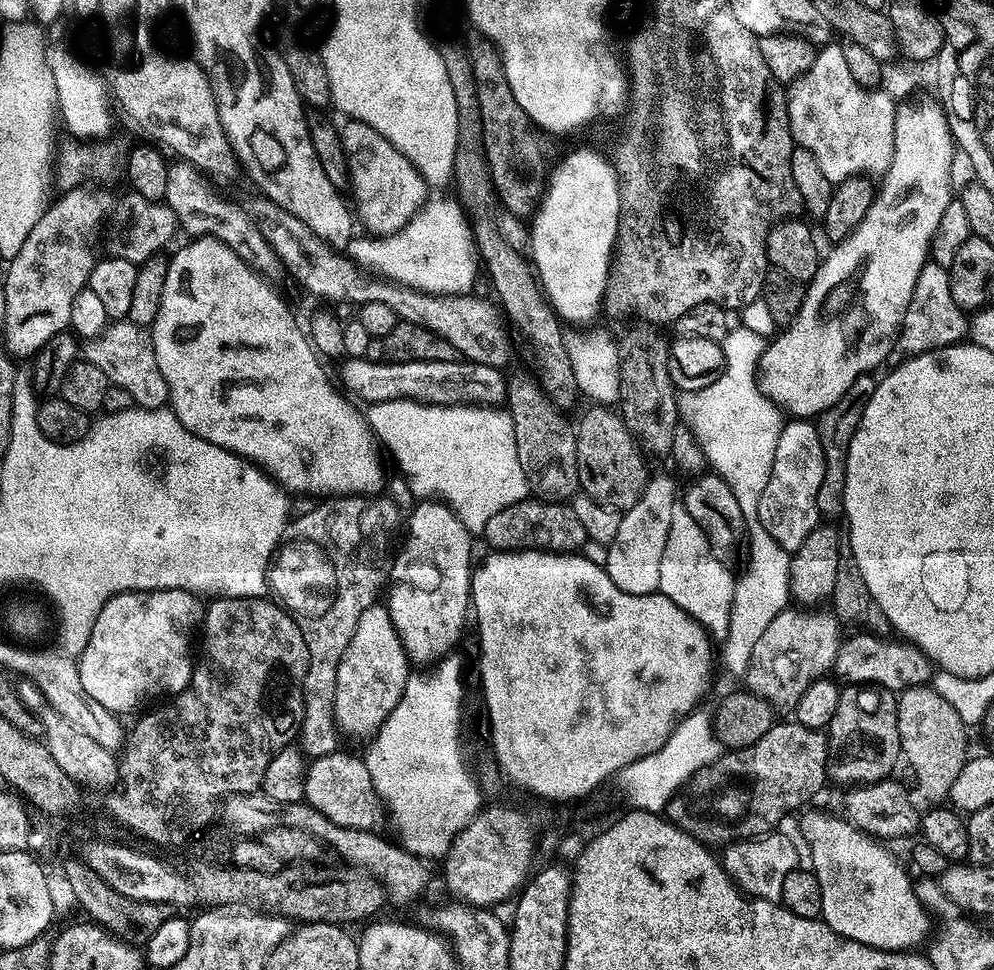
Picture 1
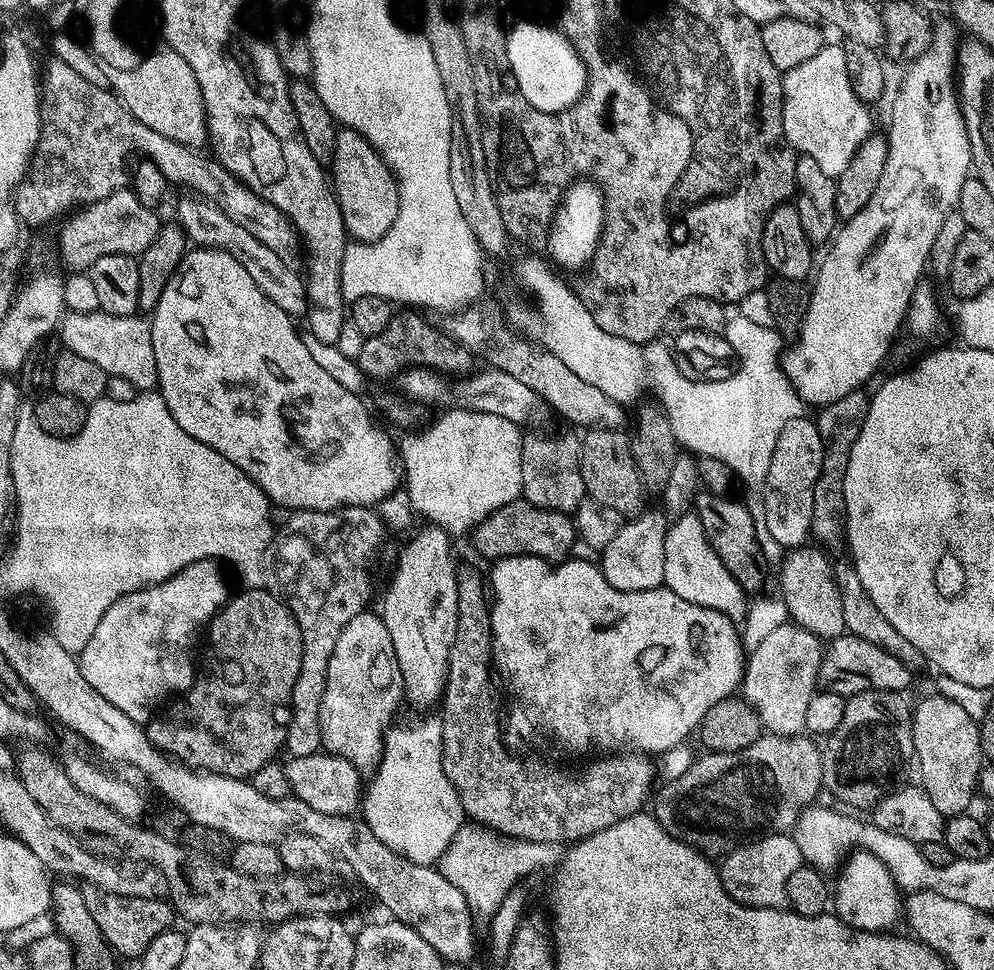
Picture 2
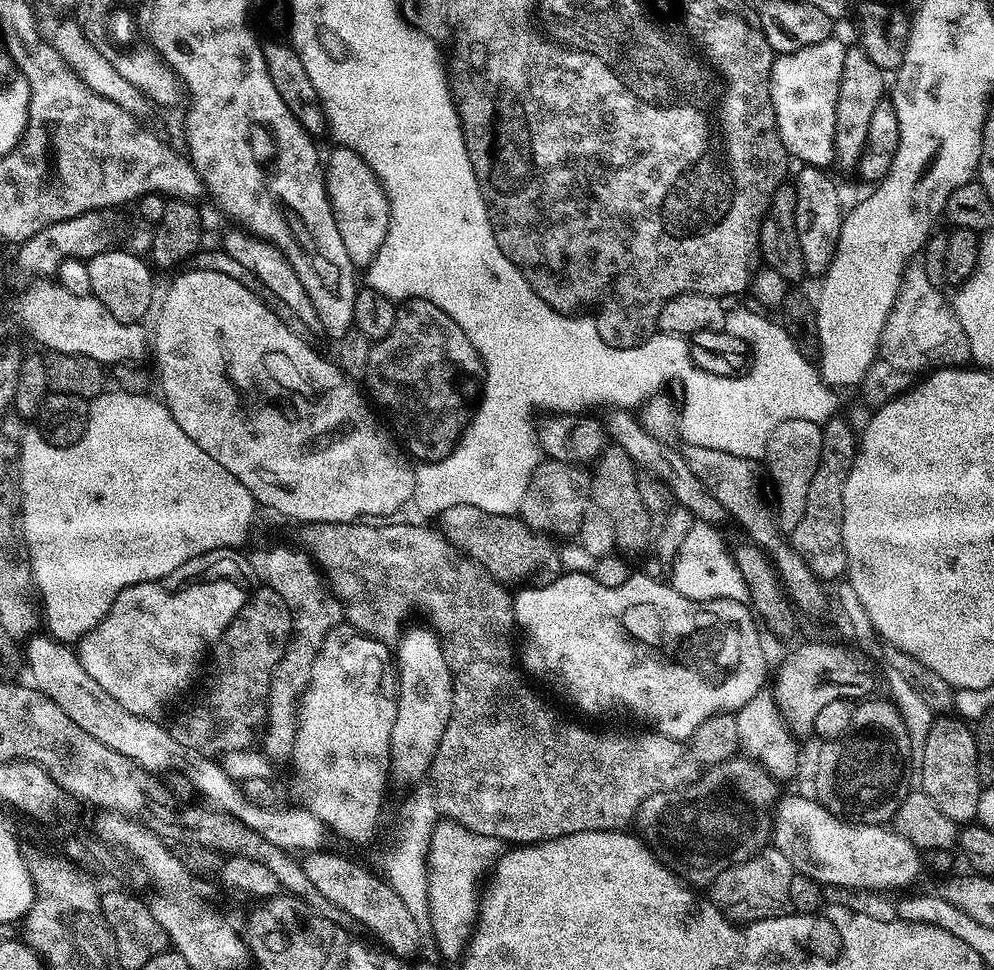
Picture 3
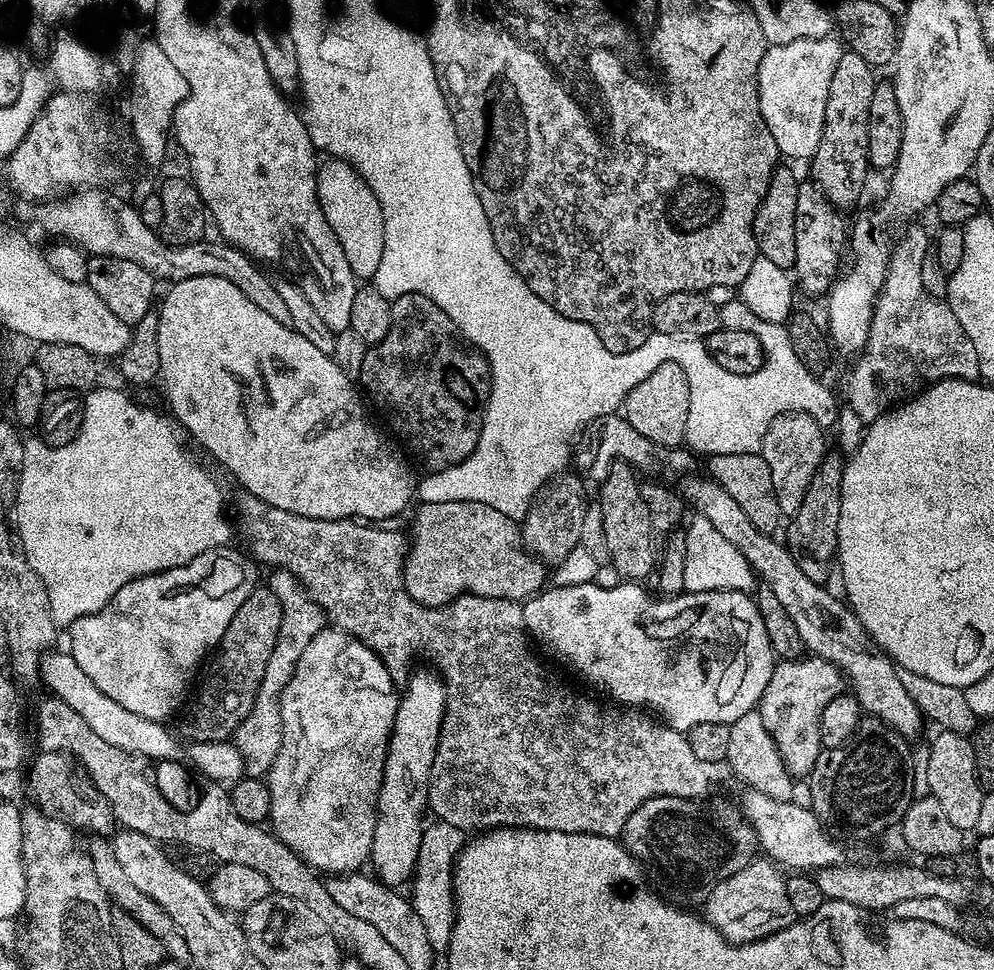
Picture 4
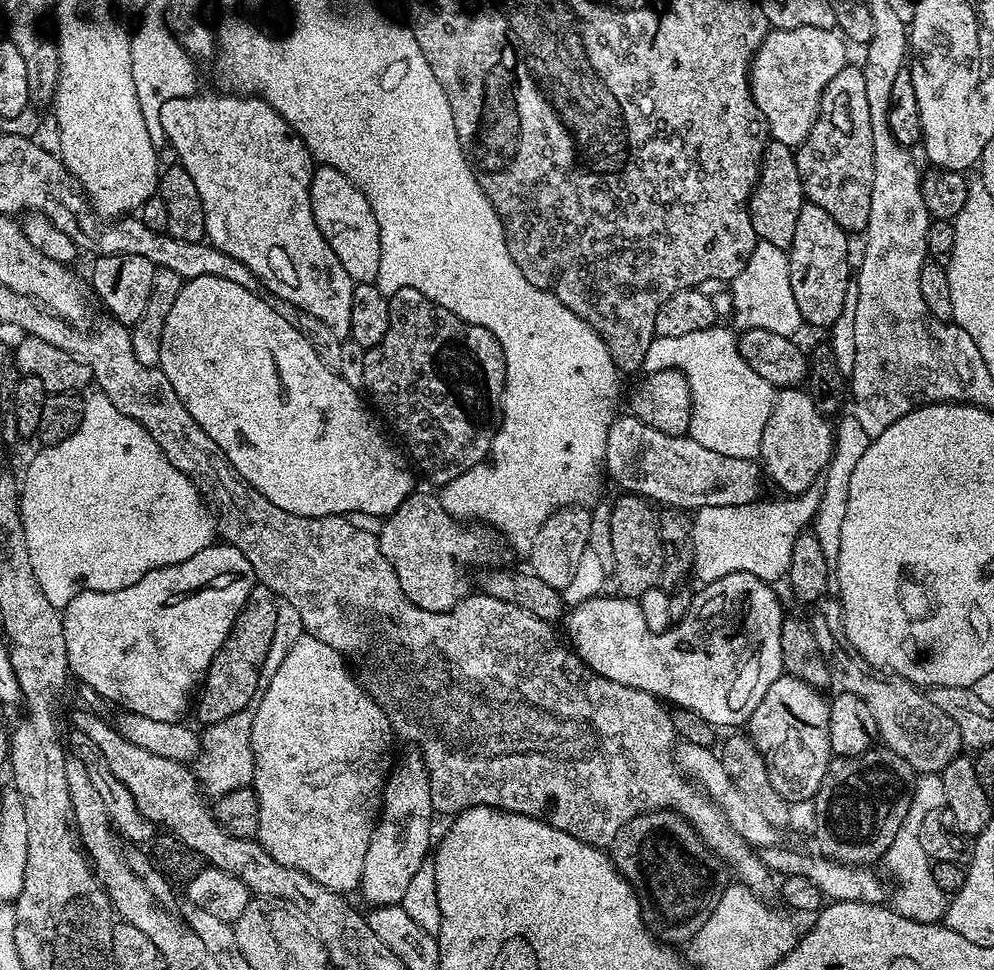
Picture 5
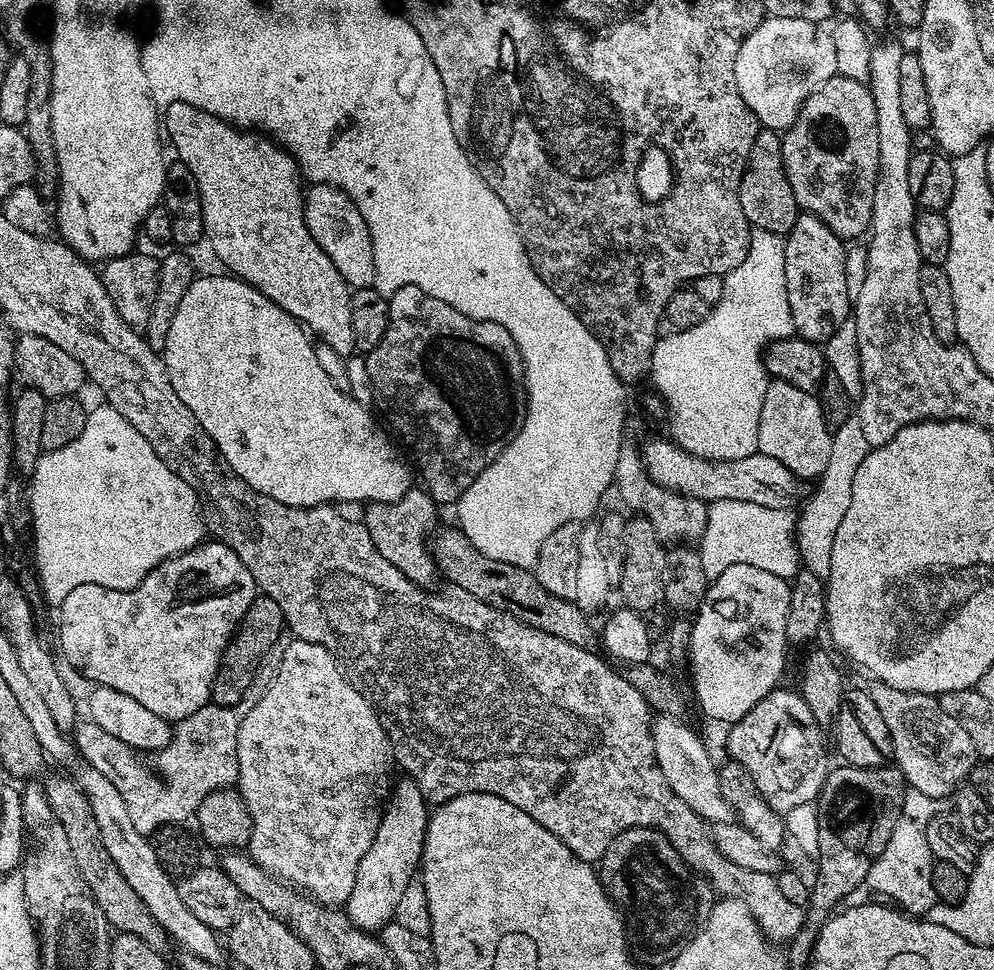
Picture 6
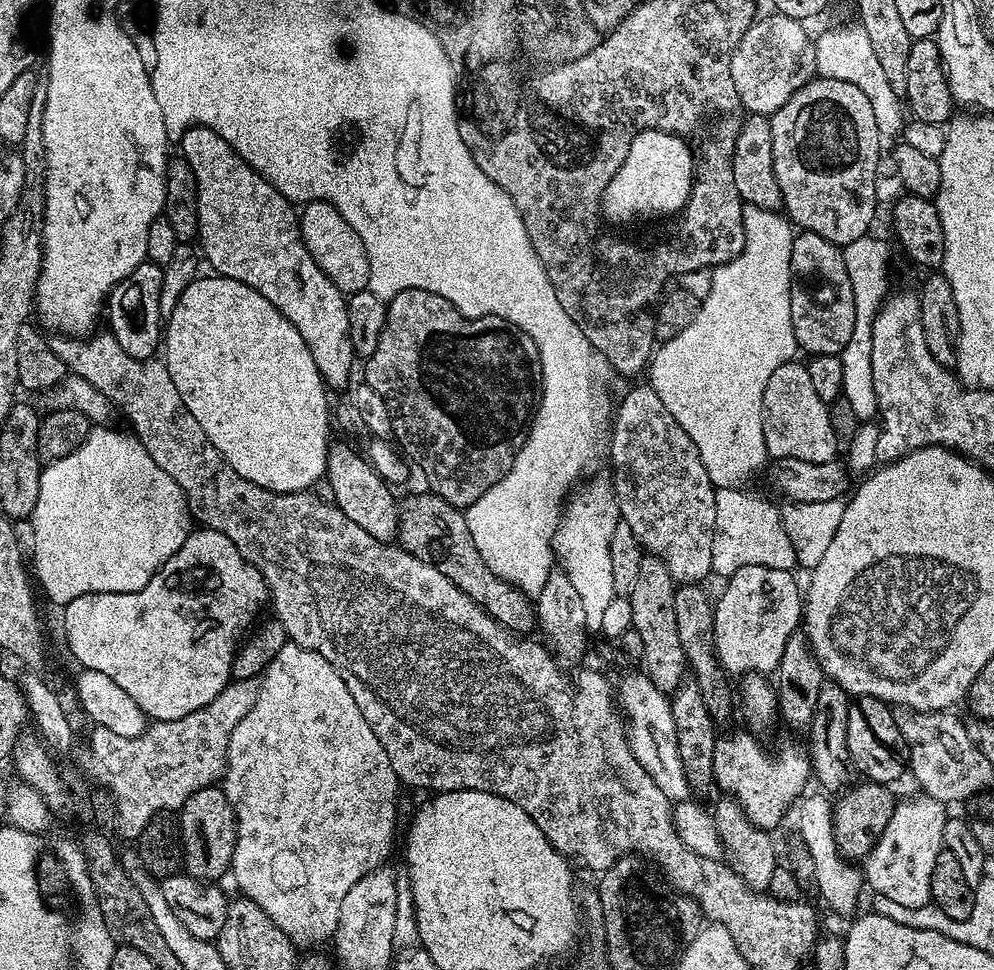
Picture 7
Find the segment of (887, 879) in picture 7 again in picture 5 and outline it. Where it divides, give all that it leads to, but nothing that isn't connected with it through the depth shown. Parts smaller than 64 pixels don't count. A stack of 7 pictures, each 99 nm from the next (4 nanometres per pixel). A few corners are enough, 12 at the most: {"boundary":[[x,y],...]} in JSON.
{"boundary":[[921,775],[901,826],[883,854],[896,883],[894,911],[943,921],[949,897],[934,882],[918,834],[945,807],[943,779]]}

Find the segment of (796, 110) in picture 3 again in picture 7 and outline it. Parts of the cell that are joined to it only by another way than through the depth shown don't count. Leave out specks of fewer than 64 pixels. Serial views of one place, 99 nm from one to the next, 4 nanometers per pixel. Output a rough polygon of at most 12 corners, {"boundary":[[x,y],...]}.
{"boundary":[[761,15],[730,62],[741,105],[766,117],[816,76],[794,18]]}

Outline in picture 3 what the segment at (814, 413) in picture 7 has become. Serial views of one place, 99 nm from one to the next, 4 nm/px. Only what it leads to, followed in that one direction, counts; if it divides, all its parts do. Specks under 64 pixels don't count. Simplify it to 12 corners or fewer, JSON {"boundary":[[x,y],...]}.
{"boundary":[[821,425],[774,426],[766,463],[781,533],[802,522]]}

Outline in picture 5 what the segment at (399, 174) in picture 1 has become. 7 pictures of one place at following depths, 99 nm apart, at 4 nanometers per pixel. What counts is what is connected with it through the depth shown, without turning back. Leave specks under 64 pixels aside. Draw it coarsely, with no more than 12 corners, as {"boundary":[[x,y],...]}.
{"boundary":[[320,166],[310,202],[322,238],[356,284],[375,284],[382,238],[374,210]]}

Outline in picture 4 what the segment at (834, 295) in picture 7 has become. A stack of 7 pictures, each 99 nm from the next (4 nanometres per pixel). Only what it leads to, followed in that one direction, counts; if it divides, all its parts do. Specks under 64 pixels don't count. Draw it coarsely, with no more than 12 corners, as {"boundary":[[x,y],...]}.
{"boundary":[[815,182],[798,186],[794,280],[823,297],[846,224]]}

